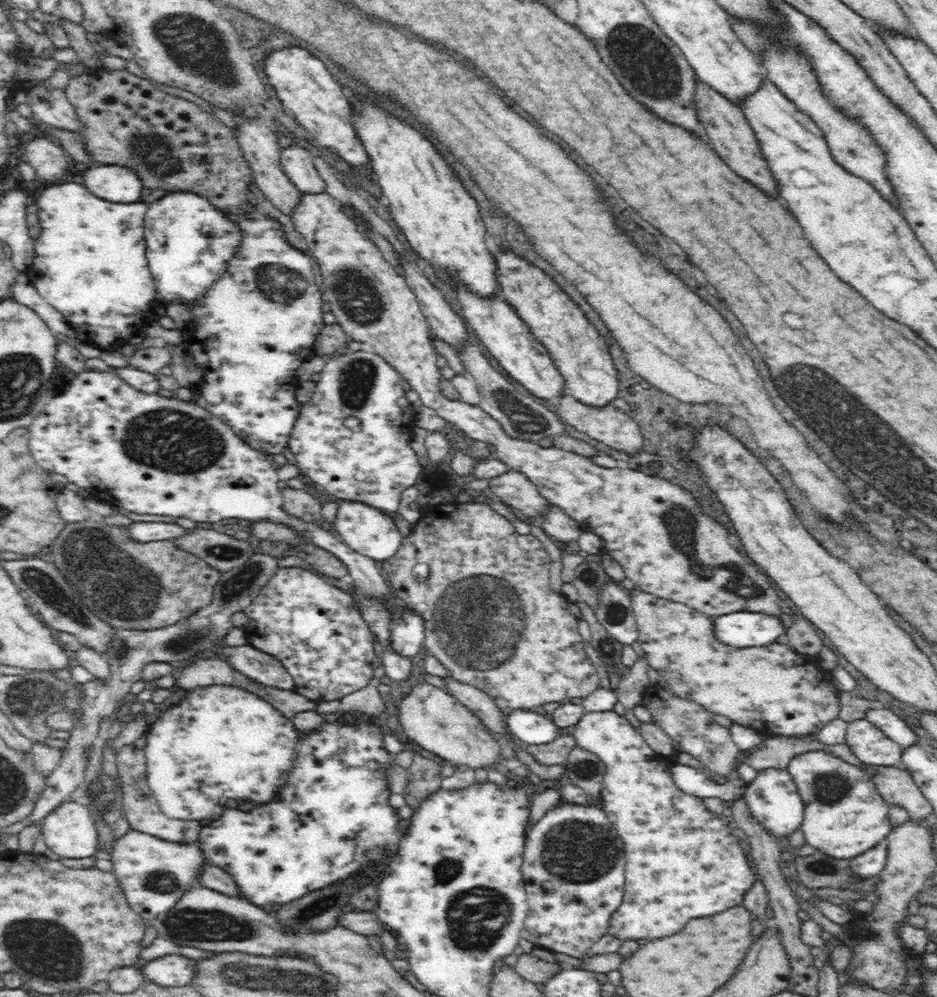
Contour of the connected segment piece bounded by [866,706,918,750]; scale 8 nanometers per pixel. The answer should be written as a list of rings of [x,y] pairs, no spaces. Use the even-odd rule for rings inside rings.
[[[870,708],[866,710],[866,720],[872,722],[876,728],[880,728],[888,738],[892,738],[894,742],[898,742],[904,750],[910,744],[918,744],[918,736],[914,732],[912,726],[908,726],[906,722],[902,722],[894,710],[890,708]]]

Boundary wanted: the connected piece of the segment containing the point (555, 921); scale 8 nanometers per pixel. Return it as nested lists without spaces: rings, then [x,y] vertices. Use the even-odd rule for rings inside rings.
[[[560,804],[550,808],[528,832],[524,844],[522,880],[528,892],[528,916],[522,926],[522,938],[550,952],[562,952],[582,960],[588,950],[600,942],[610,930],[610,918],[624,902],[626,886],[626,854],[618,832],[612,830],[612,822],[598,806]]]

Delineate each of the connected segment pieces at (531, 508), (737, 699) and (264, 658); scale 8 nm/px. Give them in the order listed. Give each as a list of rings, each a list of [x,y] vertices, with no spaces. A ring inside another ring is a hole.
[[[518,470],[502,472],[502,476],[488,480],[488,488],[502,498],[502,504],[516,510],[522,518],[540,518],[546,510],[548,500]]]
[[[630,590],[628,594],[638,624],[638,644],[646,652],[650,668],[662,676],[664,686],[674,696],[692,700],[710,714],[724,714],[732,724],[754,728],[764,736],[806,736],[810,732],[820,732],[828,720],[840,718],[840,710],[844,710],[842,692],[832,686],[832,672],[824,670],[816,656],[798,654],[776,642],[772,646],[734,648],[716,640],[716,634],[712,636],[712,620],[692,606],[660,600],[640,590]]]
[[[250,644],[244,646],[222,646],[222,654],[230,660],[232,668],[240,674],[248,676],[250,680],[256,680],[264,686],[274,686],[282,690],[296,690],[294,680],[288,674],[288,670],[270,654],[264,650],[258,650]]]

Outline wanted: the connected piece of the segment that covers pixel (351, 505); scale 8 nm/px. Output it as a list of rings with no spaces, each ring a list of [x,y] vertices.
[[[336,500],[336,516],[334,516],[334,526],[332,532],[356,554],[364,554],[368,558],[372,558],[374,562],[388,562],[392,560],[398,552],[400,546],[404,544],[402,534],[398,532],[394,518],[390,514],[386,514],[384,510],[378,510],[374,506],[368,504],[360,504],[360,502],[346,502],[346,500]]]

